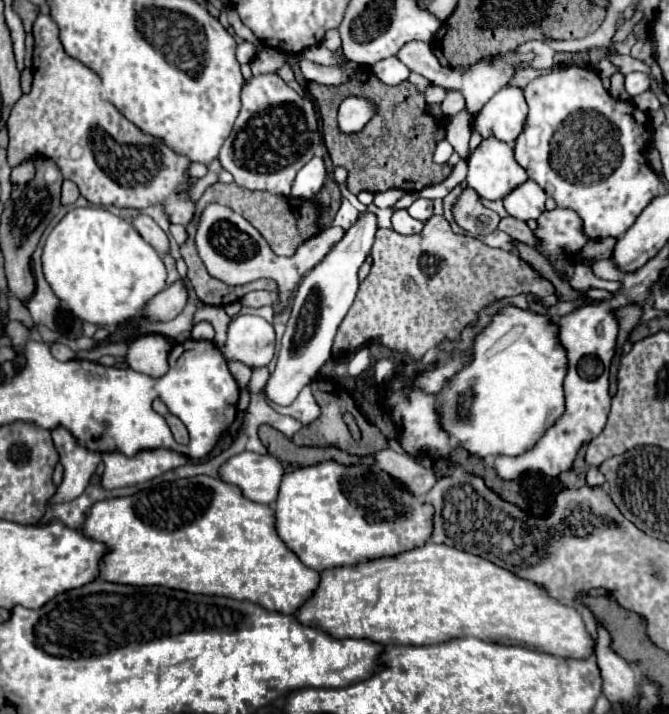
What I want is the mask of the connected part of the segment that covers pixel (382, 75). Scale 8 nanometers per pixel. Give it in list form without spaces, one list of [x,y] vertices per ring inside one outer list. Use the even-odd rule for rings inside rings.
[[[388,57],[378,61],[378,65],[372,65],[372,73],[384,85],[400,85],[410,77],[410,69],[404,63],[400,63],[396,57]]]

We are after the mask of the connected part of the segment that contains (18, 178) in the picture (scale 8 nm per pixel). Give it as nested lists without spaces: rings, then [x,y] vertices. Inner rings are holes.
[[[28,159],[28,161],[24,161],[24,163],[20,163],[20,165],[16,165],[12,169],[12,181],[16,181],[16,183],[28,183],[28,181],[34,179],[34,173],[36,173],[36,167]]]

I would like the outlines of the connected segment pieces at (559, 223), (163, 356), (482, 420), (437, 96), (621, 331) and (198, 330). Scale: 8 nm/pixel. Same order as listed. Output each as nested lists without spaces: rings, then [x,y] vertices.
[[[560,209],[544,211],[538,217],[538,229],[534,231],[542,239],[540,251],[552,259],[560,253],[574,255],[578,253],[584,243],[588,241],[582,233],[582,221],[572,209]]]
[[[144,335],[130,343],[126,361],[128,361],[130,369],[158,379],[158,377],[166,375],[166,369],[170,367],[168,365],[170,349],[172,349],[172,345],[166,337]]]
[[[506,303],[474,337],[470,351],[472,361],[456,371],[438,393],[438,405],[444,407],[444,431],[450,435],[452,447],[458,445],[480,457],[490,473],[498,455],[526,453],[562,417],[566,349],[558,341],[554,317]]]
[[[430,84],[425,90],[425,99],[427,104],[441,104],[445,99],[446,91],[444,88]]]
[[[626,305],[614,311],[618,319],[618,341],[626,341],[630,331],[636,327],[640,319],[640,307],[638,305]]]
[[[198,323],[194,329],[192,329],[192,339],[194,341],[214,341],[214,329],[210,323]]]

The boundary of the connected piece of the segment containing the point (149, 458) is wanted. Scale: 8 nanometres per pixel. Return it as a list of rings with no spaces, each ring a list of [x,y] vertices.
[[[146,449],[142,453],[136,453],[134,457],[110,451],[102,455],[102,461],[106,467],[102,475],[102,485],[104,489],[114,489],[150,481],[170,469],[186,465],[188,457],[174,453],[172,449]]]

